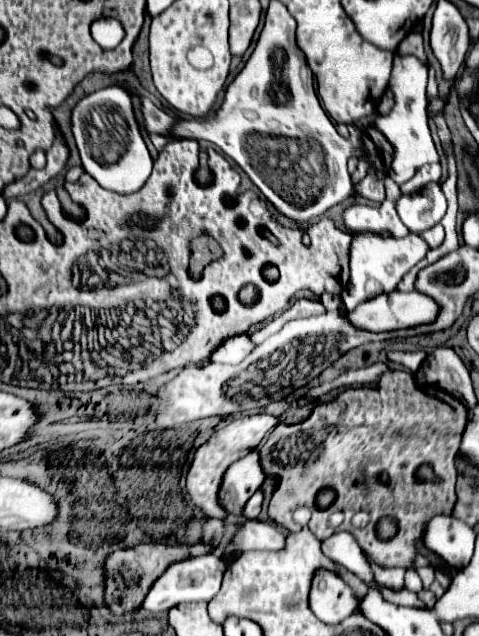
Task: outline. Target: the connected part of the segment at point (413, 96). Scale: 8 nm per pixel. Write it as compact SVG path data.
M394 57L394 69L390 77L390 89L394 91L396 105L388 115L374 115L372 127L376 127L392 145L392 165L388 169L388 177L394 179L398 185L406 183L414 177L414 173L426 165L436 163L438 151L434 145L434 139L428 129L428 113L426 113L426 81L428 81L428 69L416 61L416 57Z

